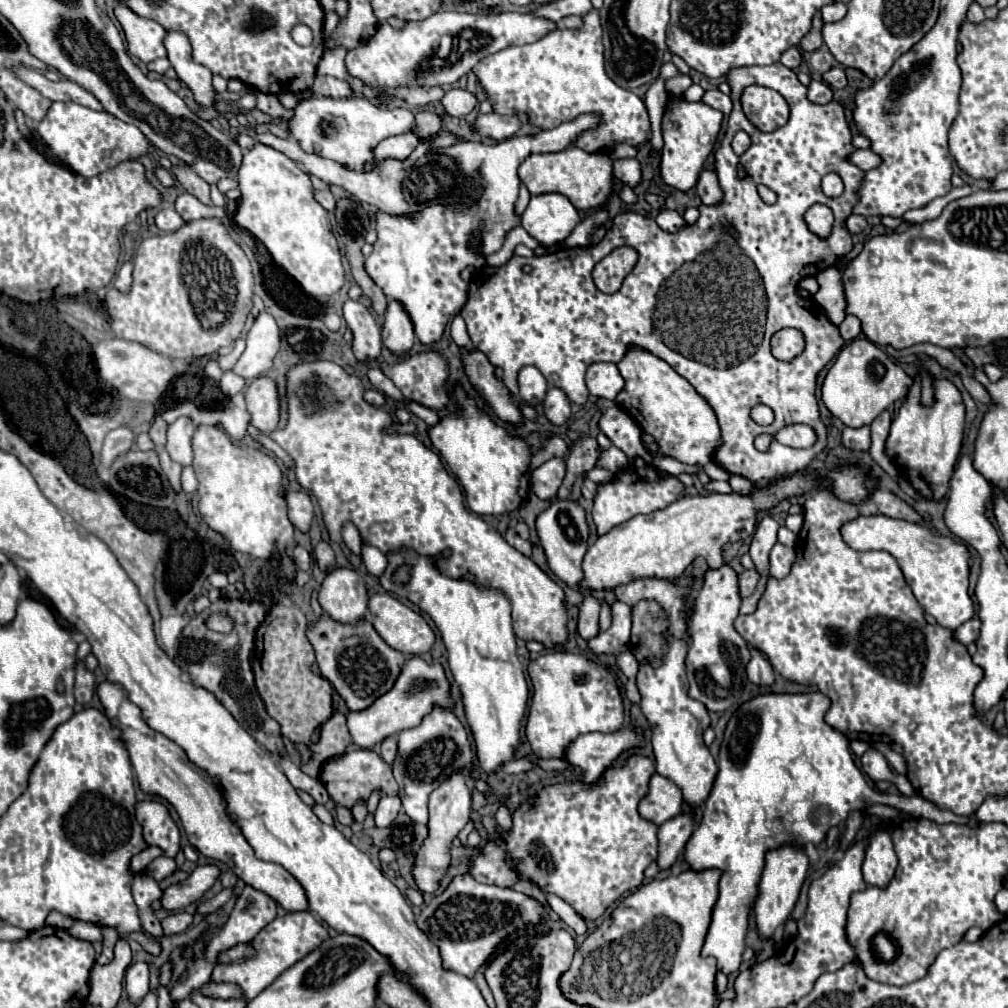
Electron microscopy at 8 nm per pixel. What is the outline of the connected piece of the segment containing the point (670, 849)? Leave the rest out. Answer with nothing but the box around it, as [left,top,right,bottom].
[657,813,693,871]

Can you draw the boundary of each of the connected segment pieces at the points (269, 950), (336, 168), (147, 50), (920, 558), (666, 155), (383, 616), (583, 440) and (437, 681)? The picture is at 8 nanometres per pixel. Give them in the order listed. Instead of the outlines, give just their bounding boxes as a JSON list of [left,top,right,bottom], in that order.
[[214,911,327,1005],[255,133,459,215],[115,1,167,63],[841,515,975,629],[663,101,723,191],[367,593,435,655],[557,437,601,501],[347,657,455,749]]

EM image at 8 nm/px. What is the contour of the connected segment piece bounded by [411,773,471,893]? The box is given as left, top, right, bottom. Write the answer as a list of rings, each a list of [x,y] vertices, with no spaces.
[[[455,773],[449,777],[441,787],[437,787],[429,797],[429,835],[421,843],[421,849],[415,853],[415,863],[411,869],[411,875],[415,879],[415,885],[421,893],[435,893],[437,885],[445,877],[451,861],[451,841],[459,835],[459,831],[467,825],[471,815],[471,793],[465,785],[465,775]]]

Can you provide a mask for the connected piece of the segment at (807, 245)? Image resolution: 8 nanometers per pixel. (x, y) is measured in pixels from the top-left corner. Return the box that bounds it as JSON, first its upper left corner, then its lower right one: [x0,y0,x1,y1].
[461,63,865,485]

